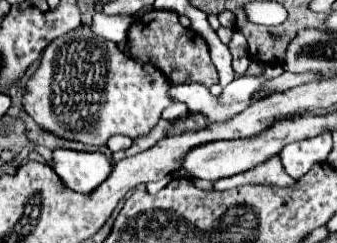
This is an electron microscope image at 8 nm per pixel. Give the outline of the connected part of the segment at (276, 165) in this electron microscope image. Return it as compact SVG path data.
M271 157L269 161L265 161L263 165L251 169L251 171L245 171L245 173L239 173L239 175L233 175L233 177L227 177L227 179L219 179L219 181L213 181L213 191L223 191L223 189L229 189L229 187L237 187L237 185L243 185L243 183L271 183L271 185L291 185L295 183L295 179L291 179L279 157Z

